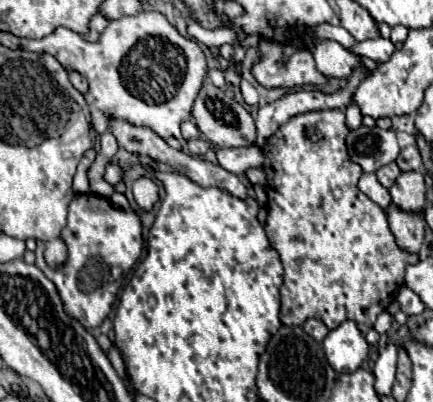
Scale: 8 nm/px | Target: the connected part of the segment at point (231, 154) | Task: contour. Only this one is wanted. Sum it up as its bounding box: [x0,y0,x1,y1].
[218,147,262,175]

